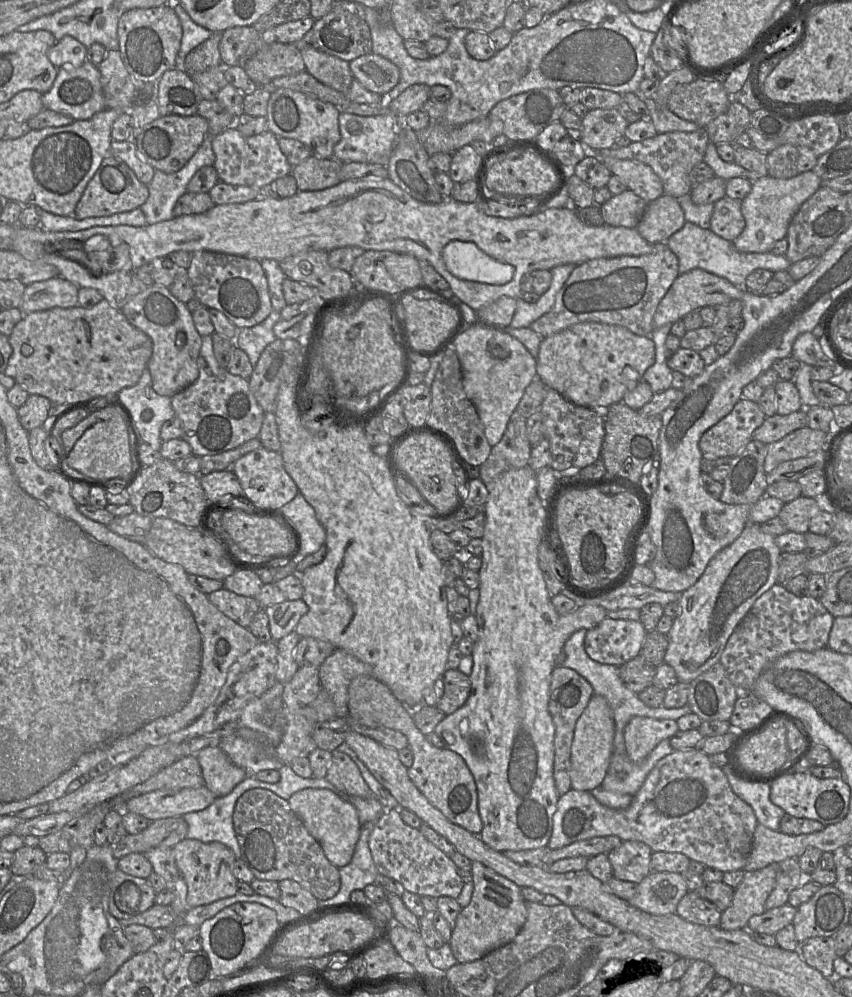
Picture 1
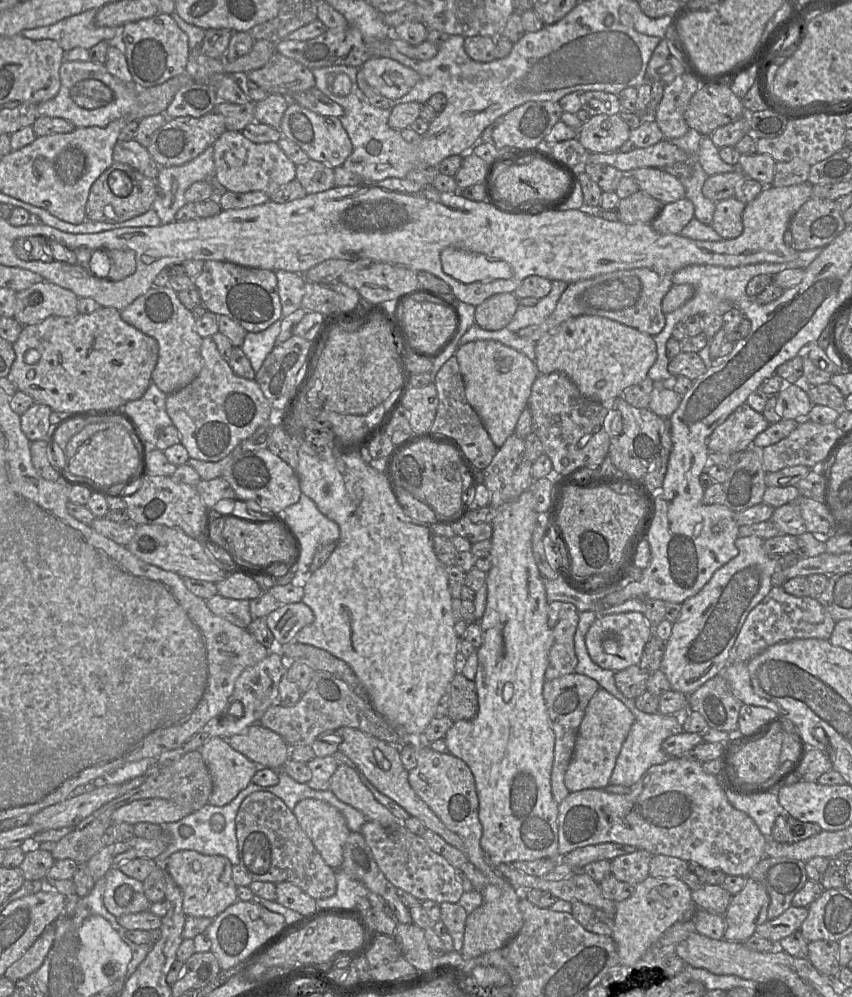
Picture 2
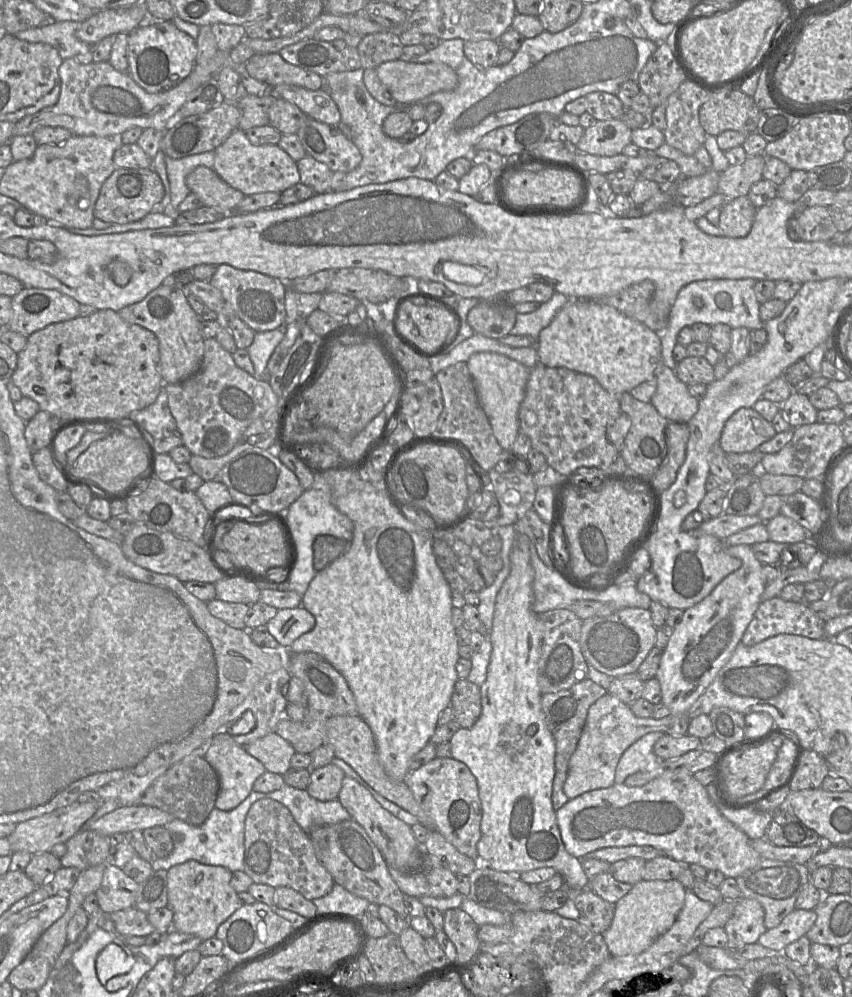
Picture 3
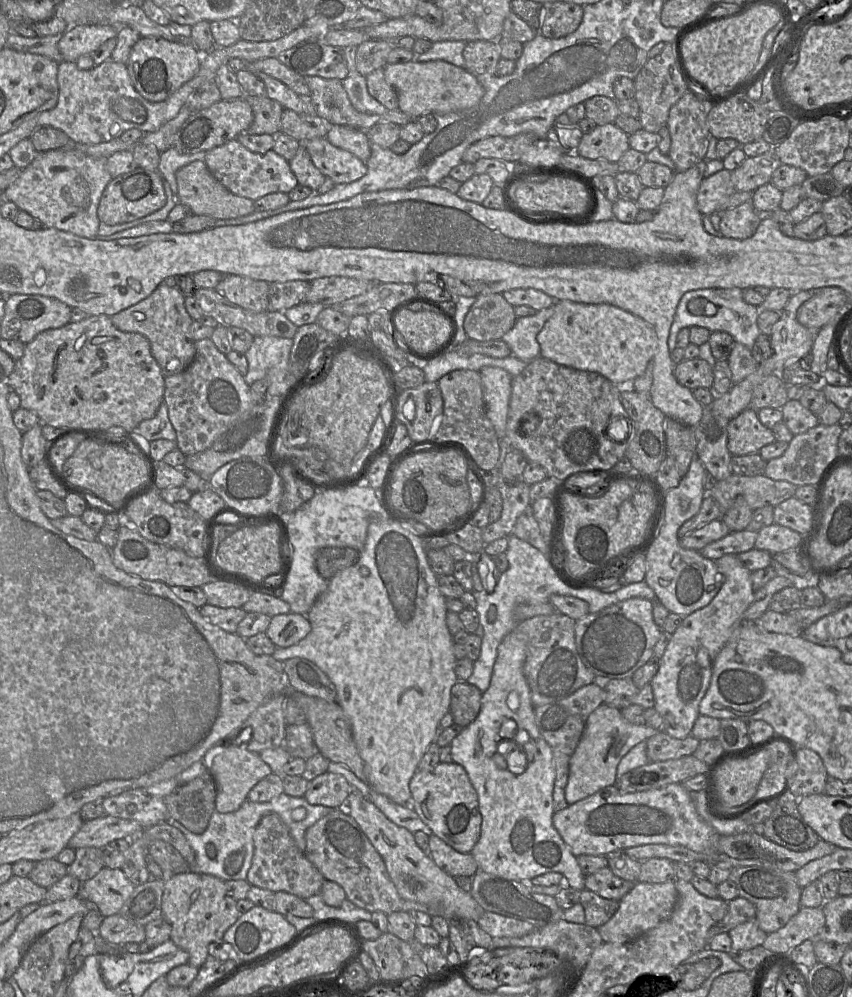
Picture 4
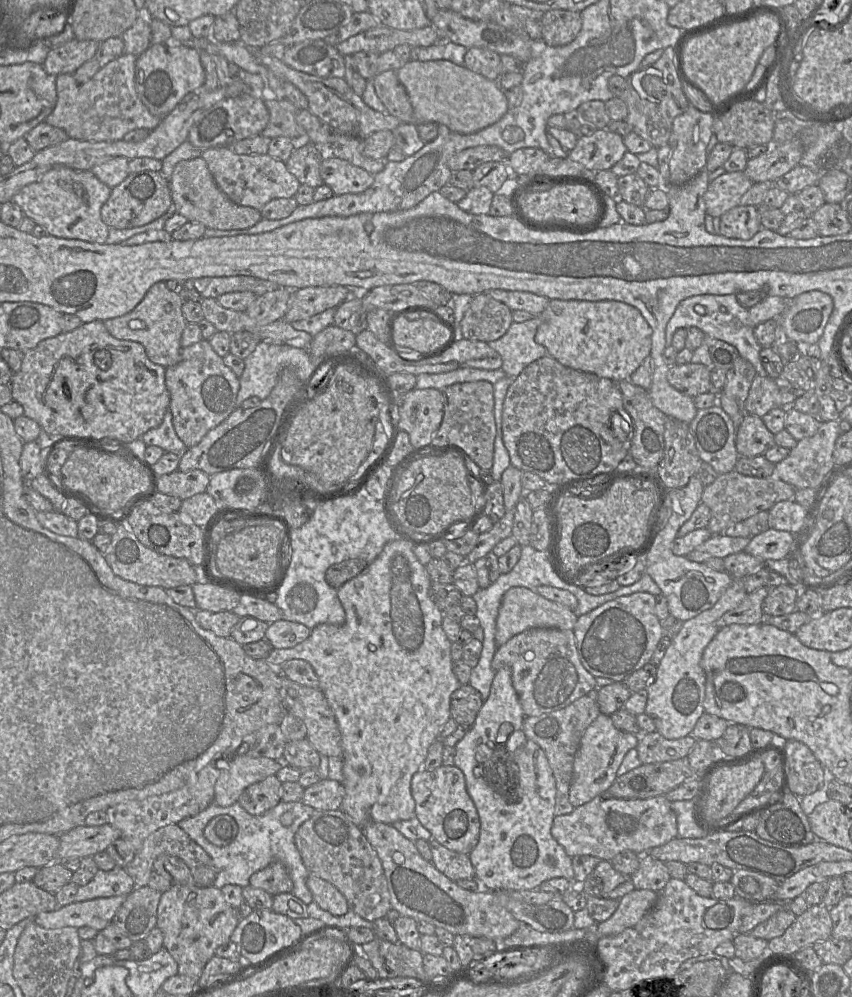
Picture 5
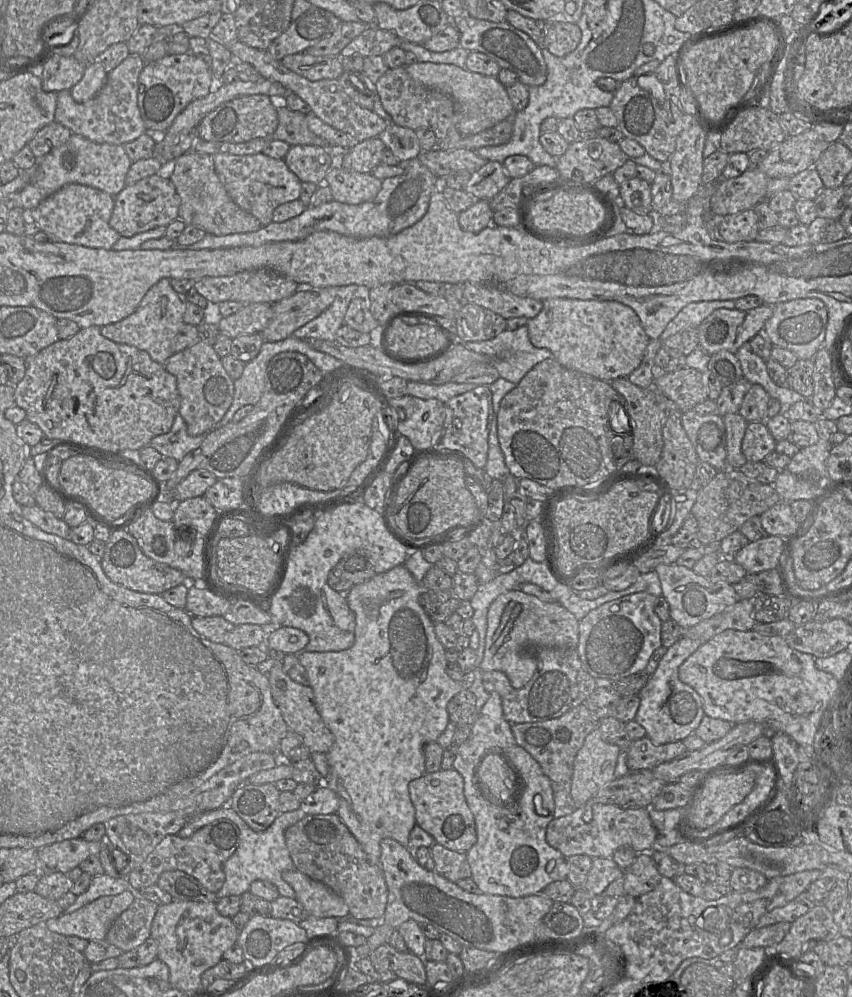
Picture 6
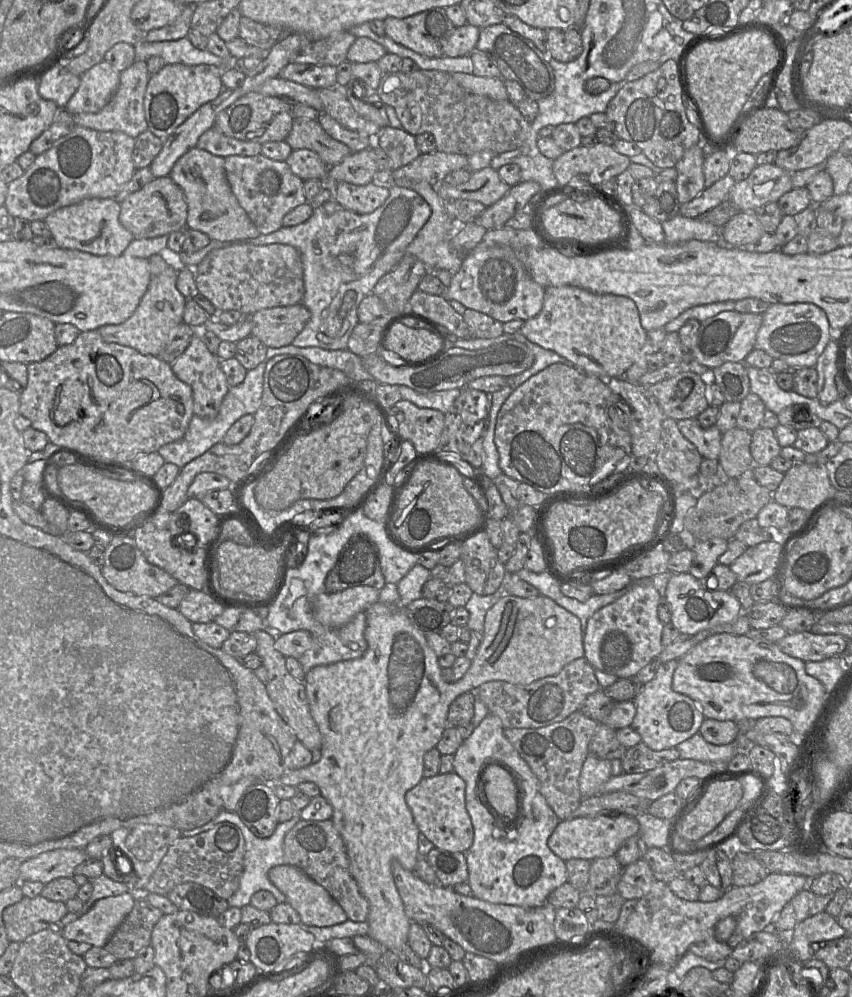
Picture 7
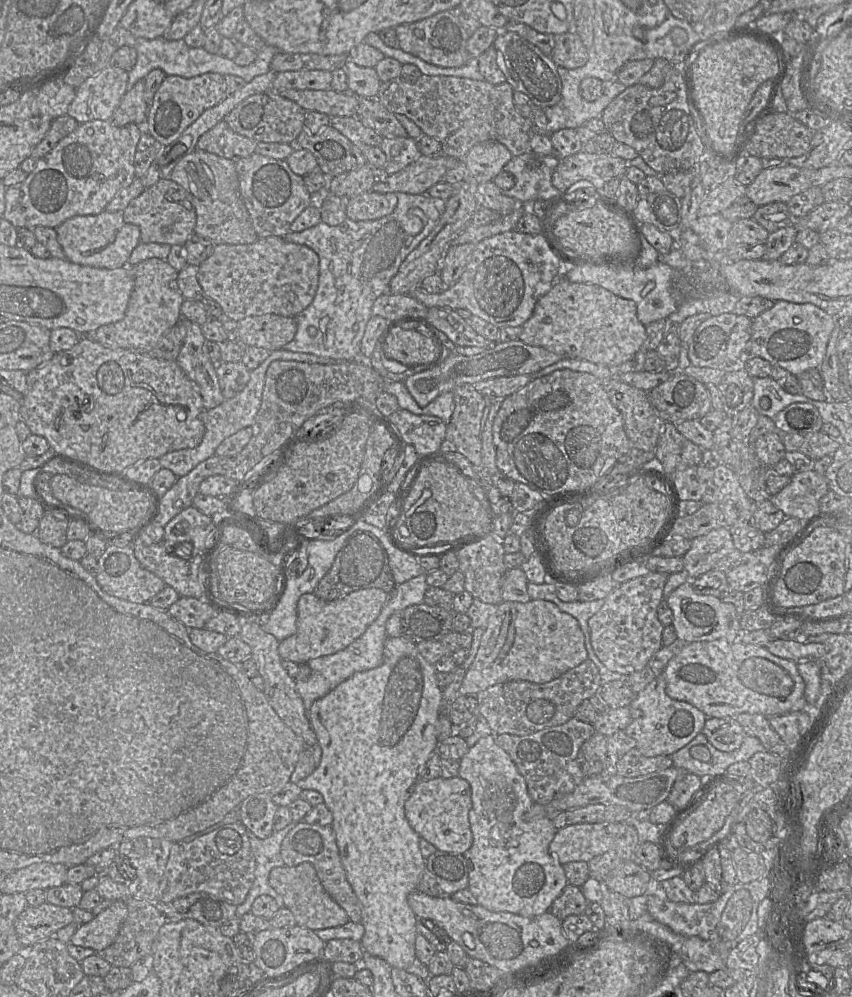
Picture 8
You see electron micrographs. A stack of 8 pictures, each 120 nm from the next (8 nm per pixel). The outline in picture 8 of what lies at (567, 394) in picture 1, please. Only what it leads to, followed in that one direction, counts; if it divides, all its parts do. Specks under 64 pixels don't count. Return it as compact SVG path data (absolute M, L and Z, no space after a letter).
M560 277L552 288L537 301L533 314L523 324L519 337L524 343L547 349L564 358L586 360L620 371L633 371L633 359L646 339L646 327L637 317L633 300L619 297L601 286L574 283Z

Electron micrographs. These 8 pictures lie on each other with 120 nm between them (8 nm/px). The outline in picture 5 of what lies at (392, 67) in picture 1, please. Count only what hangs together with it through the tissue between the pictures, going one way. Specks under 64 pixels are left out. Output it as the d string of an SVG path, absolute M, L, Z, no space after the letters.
M448 60L408 61L397 71L399 81L405 87L413 108L415 125L432 122L445 125L450 131L459 134L473 134L499 121L507 112L508 104L497 81L491 81L464 66Z

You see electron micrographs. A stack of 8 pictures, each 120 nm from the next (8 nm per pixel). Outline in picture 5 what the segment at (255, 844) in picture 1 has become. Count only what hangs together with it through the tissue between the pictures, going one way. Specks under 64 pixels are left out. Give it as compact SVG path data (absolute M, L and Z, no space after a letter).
M272 862L262 870L255 872L249 880L249 885L265 890L271 895L291 893L293 881L289 871L282 862Z

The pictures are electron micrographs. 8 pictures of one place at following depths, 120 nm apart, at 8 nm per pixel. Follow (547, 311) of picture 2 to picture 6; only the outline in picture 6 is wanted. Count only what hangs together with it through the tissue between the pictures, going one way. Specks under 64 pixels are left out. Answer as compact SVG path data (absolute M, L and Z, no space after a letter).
M523 325L515 330L504 330L496 337L480 342L455 340L465 348L478 354L496 356L499 376L517 385L536 364L553 357L550 350L533 346L528 328Z

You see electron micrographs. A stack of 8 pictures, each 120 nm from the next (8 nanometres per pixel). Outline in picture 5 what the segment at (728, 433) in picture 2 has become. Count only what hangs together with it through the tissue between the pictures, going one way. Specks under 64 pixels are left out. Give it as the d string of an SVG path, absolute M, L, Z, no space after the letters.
M745 414L736 429L736 449L740 457L754 457L776 445L774 435L767 429L761 417Z

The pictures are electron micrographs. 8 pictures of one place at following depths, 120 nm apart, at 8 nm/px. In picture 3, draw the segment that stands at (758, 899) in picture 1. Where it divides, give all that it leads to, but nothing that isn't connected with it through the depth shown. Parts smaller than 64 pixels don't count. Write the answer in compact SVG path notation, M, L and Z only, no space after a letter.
M741 897L735 903L732 917L724 929L729 950L739 950L747 944L756 943L767 929L764 925L764 909L752 898Z

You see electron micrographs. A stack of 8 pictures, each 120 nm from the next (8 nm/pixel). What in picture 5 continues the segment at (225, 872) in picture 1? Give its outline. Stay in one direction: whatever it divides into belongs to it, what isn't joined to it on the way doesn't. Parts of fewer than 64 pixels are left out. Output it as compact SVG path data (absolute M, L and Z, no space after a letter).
M172 885L161 895L156 926L163 932L164 947L178 964L178 974L198 981L216 949L230 941L238 922L235 909L214 885Z

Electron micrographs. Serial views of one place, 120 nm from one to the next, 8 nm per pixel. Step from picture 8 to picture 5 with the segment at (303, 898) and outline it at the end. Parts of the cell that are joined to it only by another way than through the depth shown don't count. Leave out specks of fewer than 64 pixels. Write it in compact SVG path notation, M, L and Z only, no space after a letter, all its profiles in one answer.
M309 874L307 886L313 895L313 900L320 908L334 916L342 916L348 911L348 902L344 895L331 883Z

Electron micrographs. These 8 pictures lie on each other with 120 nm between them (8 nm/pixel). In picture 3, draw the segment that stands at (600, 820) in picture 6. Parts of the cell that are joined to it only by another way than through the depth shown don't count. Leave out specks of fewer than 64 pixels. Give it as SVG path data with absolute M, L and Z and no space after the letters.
M667 771L643 786L628 787L624 783L614 783L608 788L585 792L569 799L558 809L556 820L566 851L578 859L607 847L651 846L683 865L699 864L708 871L719 870L726 877L733 878L763 859L752 847L751 839L720 813L706 787L689 771Z

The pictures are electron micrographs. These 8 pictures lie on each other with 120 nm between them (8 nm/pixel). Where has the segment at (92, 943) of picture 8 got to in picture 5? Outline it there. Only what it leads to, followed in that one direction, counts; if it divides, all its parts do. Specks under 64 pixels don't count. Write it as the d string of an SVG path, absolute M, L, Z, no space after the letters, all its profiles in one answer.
M119 895L73 902L50 912L39 913L33 922L46 929L88 926L101 931L112 923L115 913L126 898L127 895Z

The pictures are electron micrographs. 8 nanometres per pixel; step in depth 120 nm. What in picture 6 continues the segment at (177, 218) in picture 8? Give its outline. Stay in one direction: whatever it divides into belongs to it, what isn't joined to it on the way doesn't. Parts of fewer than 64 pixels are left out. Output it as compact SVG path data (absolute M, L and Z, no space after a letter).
M168 168L165 172L154 174L143 178L132 185L126 185L116 196L114 208L109 220L110 226L121 236L132 237L138 233L145 232L158 226L165 226L179 218L180 197L175 186L168 177Z

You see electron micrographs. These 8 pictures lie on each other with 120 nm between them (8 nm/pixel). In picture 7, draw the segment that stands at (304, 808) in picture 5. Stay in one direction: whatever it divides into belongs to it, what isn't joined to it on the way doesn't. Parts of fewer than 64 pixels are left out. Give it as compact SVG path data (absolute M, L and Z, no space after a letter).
M222 810L214 819L205 825L192 830L181 831L180 837L193 837L199 835L222 822L229 822L236 825L240 829L245 840L244 870L238 890L229 899L227 899L229 906L242 908L243 906L250 904L252 895L259 890L267 890L271 892L278 903L283 903L287 902L287 897L271 882L268 872L275 866L288 864L283 849L284 838L286 833L291 830L296 823L300 821L300 819L299 814L297 813L292 819L278 823L274 833L270 837L259 838L242 822L235 812Z

